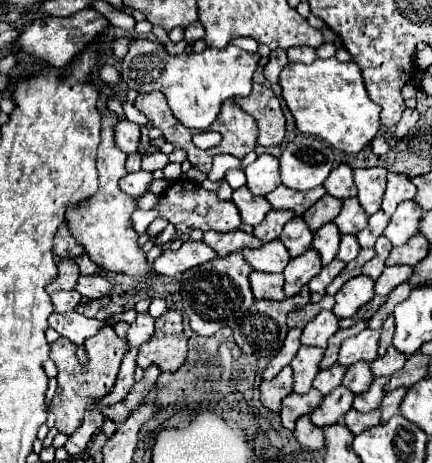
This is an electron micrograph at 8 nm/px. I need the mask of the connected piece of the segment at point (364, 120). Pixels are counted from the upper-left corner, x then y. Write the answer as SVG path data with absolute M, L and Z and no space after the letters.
M331 57L315 59L311 65L289 63L285 71L281 71L279 85L297 129L325 139L339 151L359 153L379 131L379 105L369 99L361 69L353 61L341 63Z

